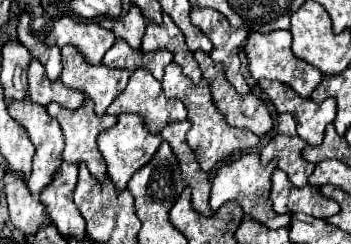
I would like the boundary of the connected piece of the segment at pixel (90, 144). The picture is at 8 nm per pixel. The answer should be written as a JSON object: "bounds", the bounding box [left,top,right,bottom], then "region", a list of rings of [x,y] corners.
{"bounds":[47,99,109,181],"region":[[[85,99],[77,111],[63,109],[57,103],[47,107],[47,113],[59,121],[65,135],[63,159],[69,163],[85,163],[91,175],[99,181],[109,179],[105,159],[97,149],[97,137],[101,133],[101,119],[93,113],[93,101]]]}

